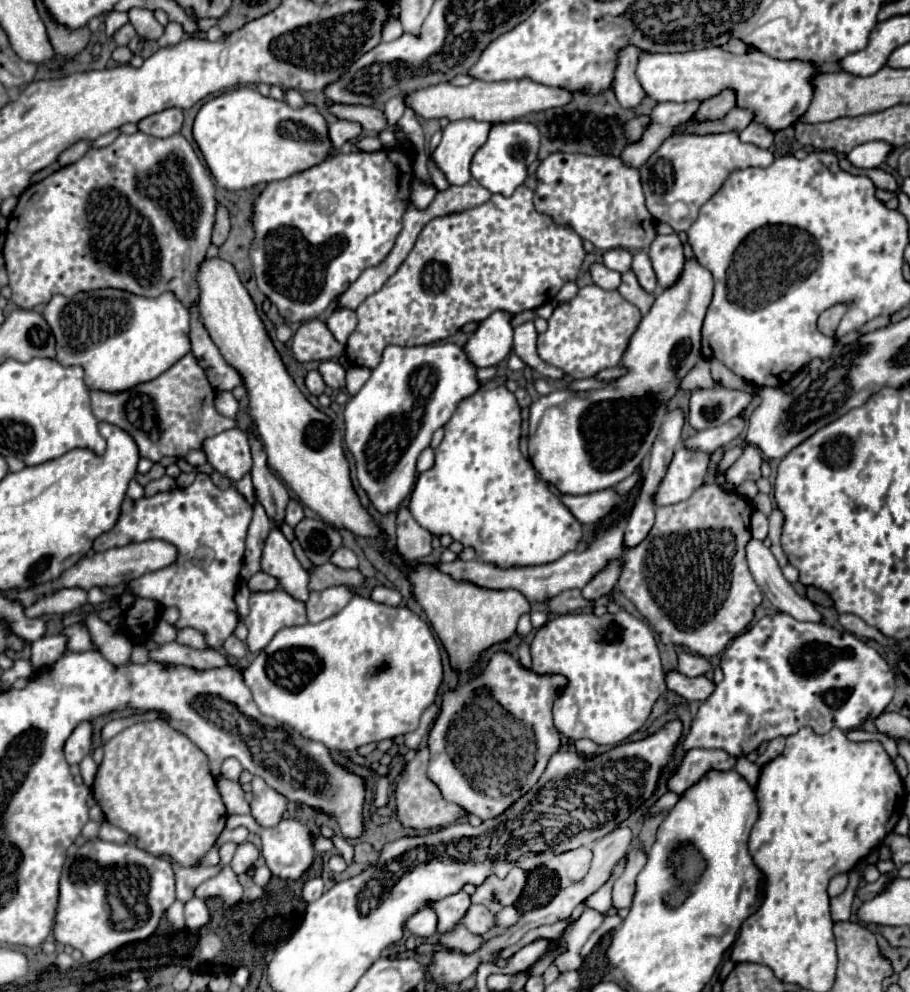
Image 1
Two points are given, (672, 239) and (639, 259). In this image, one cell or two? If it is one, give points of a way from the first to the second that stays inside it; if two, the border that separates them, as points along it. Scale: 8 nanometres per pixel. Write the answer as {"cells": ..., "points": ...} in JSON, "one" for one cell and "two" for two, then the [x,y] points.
{"cells":"two","points":[[647,250],[649,258],[651,259],[653,270],[657,275],[659,290]]}

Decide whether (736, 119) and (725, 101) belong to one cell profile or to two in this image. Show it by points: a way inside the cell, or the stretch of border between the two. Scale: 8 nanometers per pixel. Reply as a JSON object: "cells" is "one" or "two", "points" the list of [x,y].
{"cells":"two","points":[[690,121],[692,121],[692,123],[703,123],[712,122],[715,120],[722,120],[735,107]]}

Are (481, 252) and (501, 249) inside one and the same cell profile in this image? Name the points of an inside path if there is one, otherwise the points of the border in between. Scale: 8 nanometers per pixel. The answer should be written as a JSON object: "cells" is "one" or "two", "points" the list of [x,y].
{"cells":"one","points":[[494,257]]}

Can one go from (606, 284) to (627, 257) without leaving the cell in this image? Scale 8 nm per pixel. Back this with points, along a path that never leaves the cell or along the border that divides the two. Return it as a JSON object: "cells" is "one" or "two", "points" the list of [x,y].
{"cells":"two","points":[[600,259],[602,263],[605,264],[605,266],[607,266],[607,268],[622,273]]}

